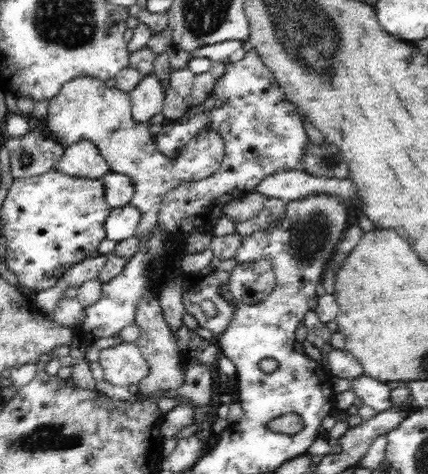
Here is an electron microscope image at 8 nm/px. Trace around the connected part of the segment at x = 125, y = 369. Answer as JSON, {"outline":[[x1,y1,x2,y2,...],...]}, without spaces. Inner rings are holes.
{"outline":[[123,342,102,349,98,361,103,367,105,380,114,386,138,385,148,374,148,363,136,343]]}

